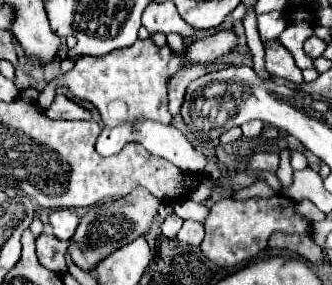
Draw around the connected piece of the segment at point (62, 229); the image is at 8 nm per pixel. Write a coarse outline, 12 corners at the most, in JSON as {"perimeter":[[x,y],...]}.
{"perimeter":[[69,209],[49,215],[57,239],[69,241],[79,217]]}

